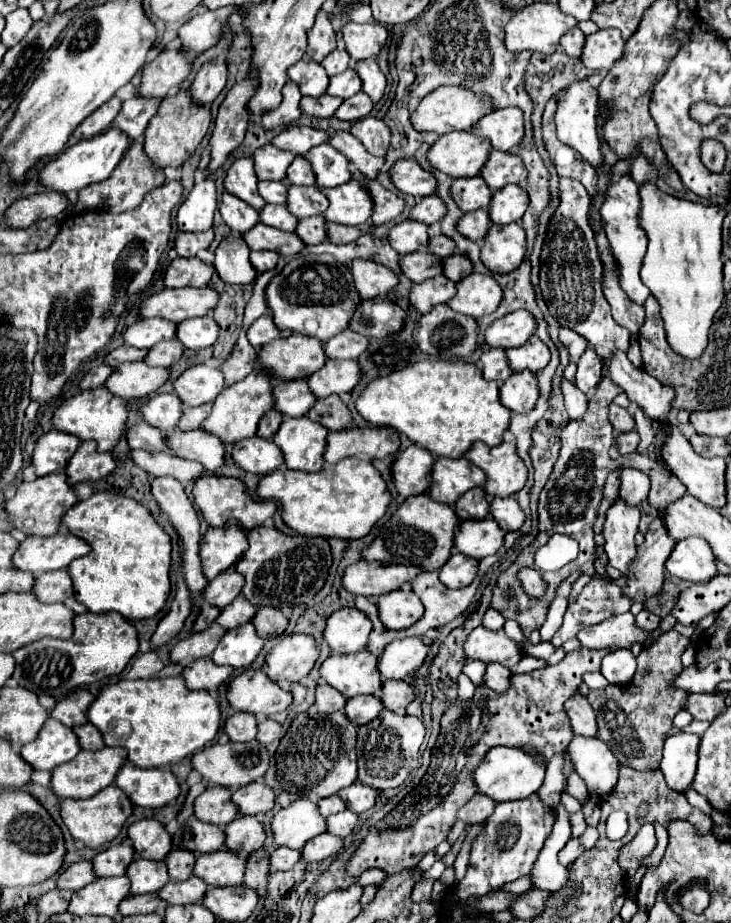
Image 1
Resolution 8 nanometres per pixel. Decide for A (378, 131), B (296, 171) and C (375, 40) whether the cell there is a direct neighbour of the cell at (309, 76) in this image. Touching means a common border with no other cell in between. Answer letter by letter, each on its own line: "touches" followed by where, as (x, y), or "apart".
A: apart
B: apart
C: apart

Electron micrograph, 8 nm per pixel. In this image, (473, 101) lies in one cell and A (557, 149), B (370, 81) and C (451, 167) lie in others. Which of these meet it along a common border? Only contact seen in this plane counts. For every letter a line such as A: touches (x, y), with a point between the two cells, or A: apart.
A: apart
B: apart
C: touches (456, 130)

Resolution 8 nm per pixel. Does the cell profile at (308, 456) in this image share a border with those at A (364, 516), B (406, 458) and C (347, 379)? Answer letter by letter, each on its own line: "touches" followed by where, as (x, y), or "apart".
A: touches (305, 470)
B: apart
C: apart

